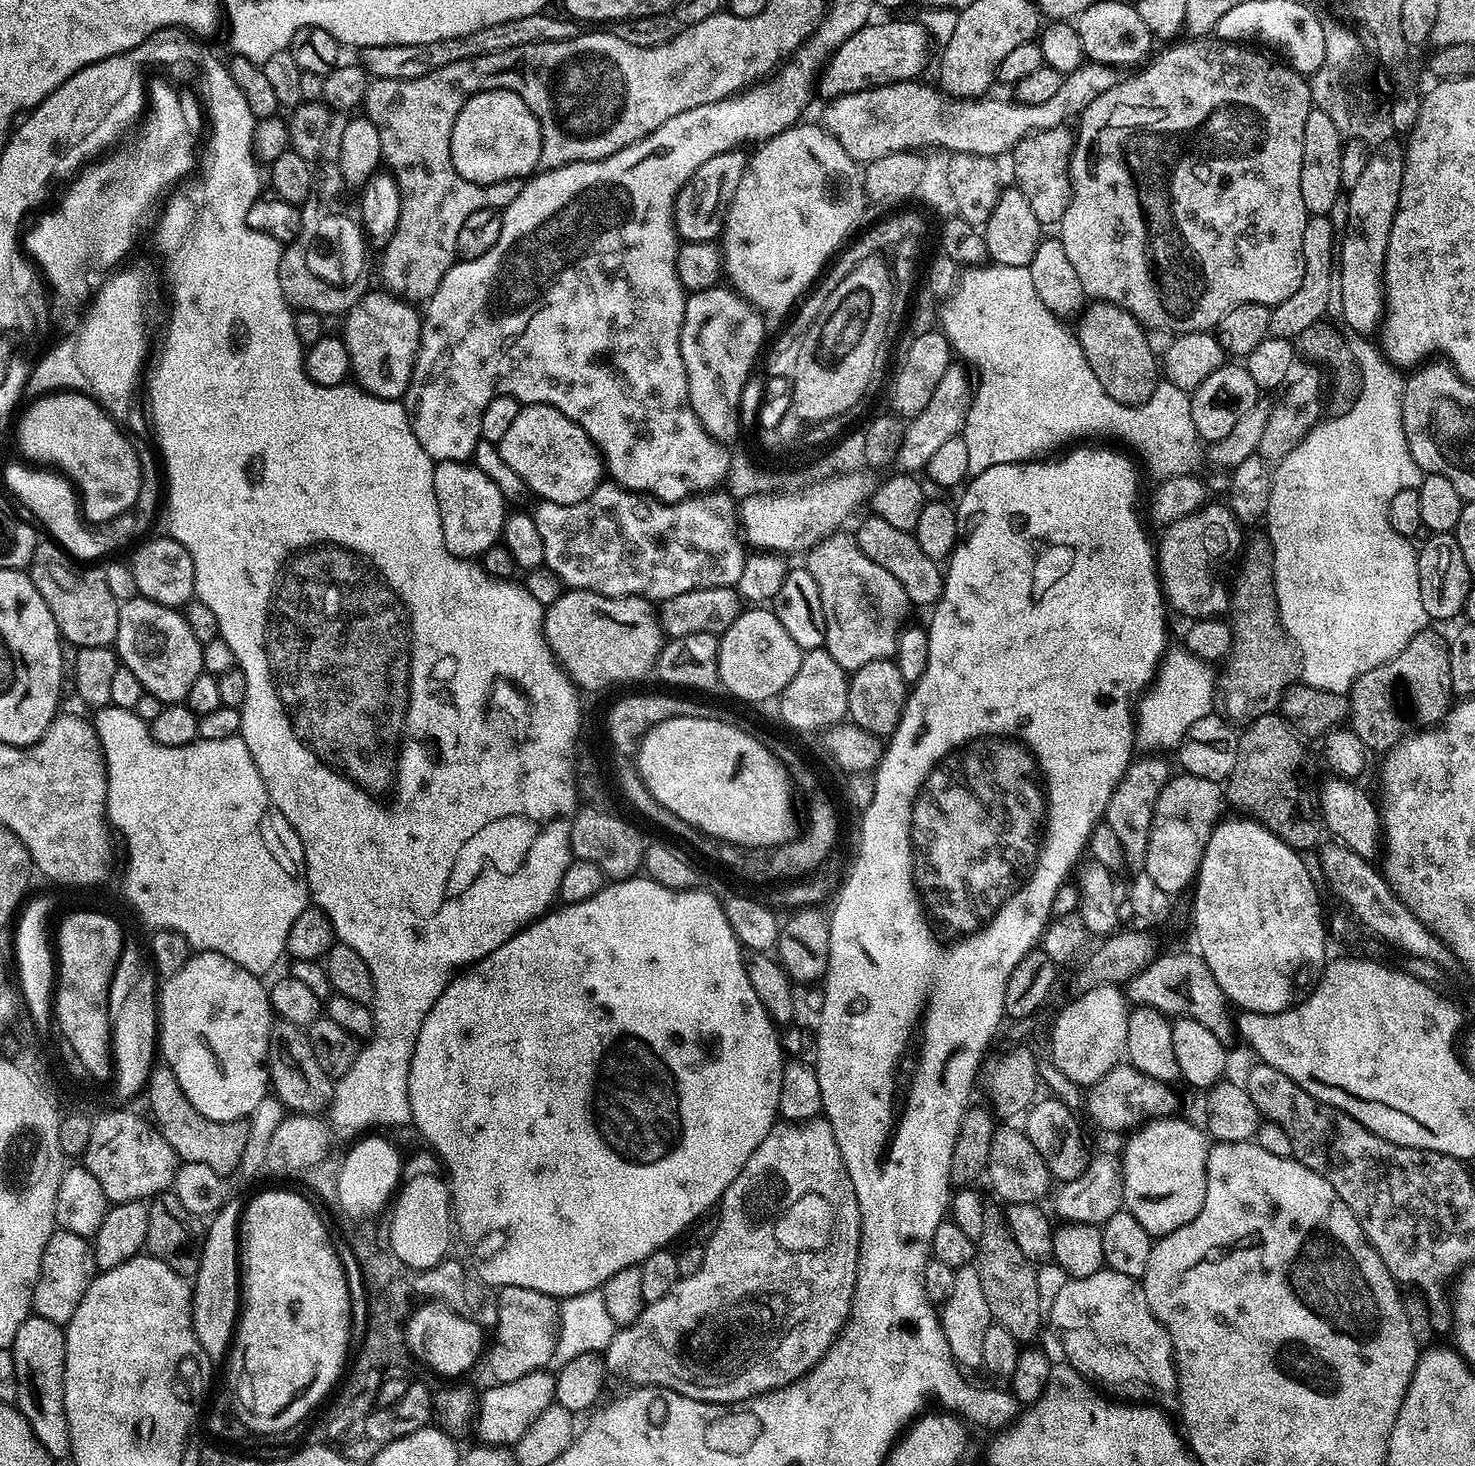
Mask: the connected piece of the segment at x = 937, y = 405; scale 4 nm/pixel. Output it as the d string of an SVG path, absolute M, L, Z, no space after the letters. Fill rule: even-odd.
M949 366L946 374L942 374L942 379L938 382L938 387L934 389L934 394L931 396L930 402L926 402L924 409L921 412L915 413L907 421L904 429L904 437L902 438L902 446L898 450L894 461L895 467L900 467L897 469L901 473L923 473L927 469L930 457L943 444L950 442L950 438L954 438L963 433L968 407L972 404L970 376L963 367L960 367L961 369L956 367ZM967 375L969 376L969 380Z

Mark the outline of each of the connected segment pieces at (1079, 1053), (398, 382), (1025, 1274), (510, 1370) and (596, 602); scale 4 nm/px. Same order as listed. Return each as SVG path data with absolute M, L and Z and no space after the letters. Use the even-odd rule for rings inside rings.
M1115 984L1097 986L1086 994L1072 996L1069 1001L1051 1021L1054 1065L1071 1081L1091 1086L1125 1059L1130 1004Z
M387 290L379 291L365 291L359 302L348 309L342 339L352 359L351 375L355 383L378 398L400 400L408 395L408 387L412 385L422 316L408 300Z
M995 1210L986 1214L986 1226L982 1230L982 1238L978 1241L978 1269L981 1276L982 1293L995 1323L1006 1326L1010 1334L1022 1346L1033 1343L1040 1332L1040 1315L1042 1309L1038 1302L1037 1265L1018 1250L1018 1242L1008 1229L1007 1219Z
M522 1286L501 1288L498 1295L500 1295L500 1305L497 1303L494 1308L494 1340L496 1336L500 1344L487 1349L486 1361L488 1360L488 1368L492 1371L491 1379L497 1384L505 1384L506 1382L518 1382L518 1378L526 1378L526 1374L547 1369L548 1363L553 1363L556 1355L556 1338L560 1327L560 1309L553 1297Z
M581 588L566 590L558 602L545 607L544 637L556 655L556 663L581 689L600 688L603 684L624 684L627 680L636 680L647 672L651 673L656 657L666 643L666 637L660 630L657 609L643 596L603 596Z

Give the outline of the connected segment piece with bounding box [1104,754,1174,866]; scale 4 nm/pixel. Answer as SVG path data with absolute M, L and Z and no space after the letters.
M1137 755L1122 774L1114 794L1110 794L1110 802L1104 811L1104 820L1111 824L1118 837L1121 838L1122 850L1129 865L1143 865L1146 858L1146 846L1150 842L1150 826L1154 818L1154 806L1158 802L1158 794L1162 794L1162 786L1171 780L1174 769L1163 760L1163 755Z

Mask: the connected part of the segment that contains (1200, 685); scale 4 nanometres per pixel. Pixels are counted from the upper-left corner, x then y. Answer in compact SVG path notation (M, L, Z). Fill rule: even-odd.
M1187 650L1179 651L1169 651L1165 655L1154 687L1138 704L1139 739L1149 740L1156 747L1153 749L1156 750L1164 750L1160 748L1179 749L1190 726L1194 726L1198 718L1213 715L1212 699L1217 699L1218 696L1218 688L1214 683L1214 672L1212 676L1211 670L1208 669L1211 667L1205 661L1192 656Z

